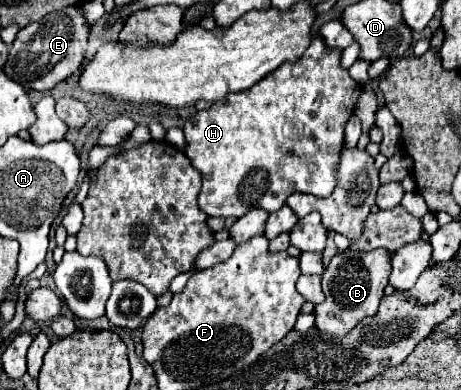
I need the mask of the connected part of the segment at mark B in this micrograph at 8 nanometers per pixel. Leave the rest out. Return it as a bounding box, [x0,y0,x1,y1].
[315,251,391,335]

